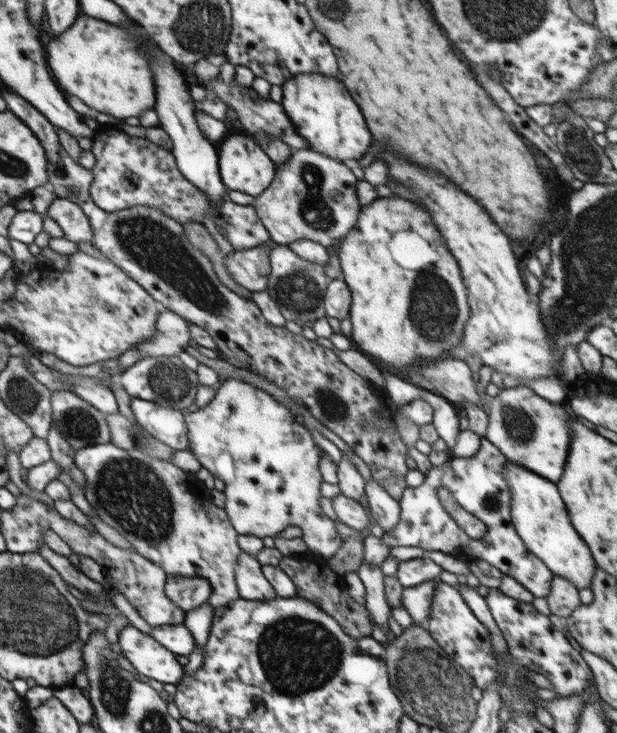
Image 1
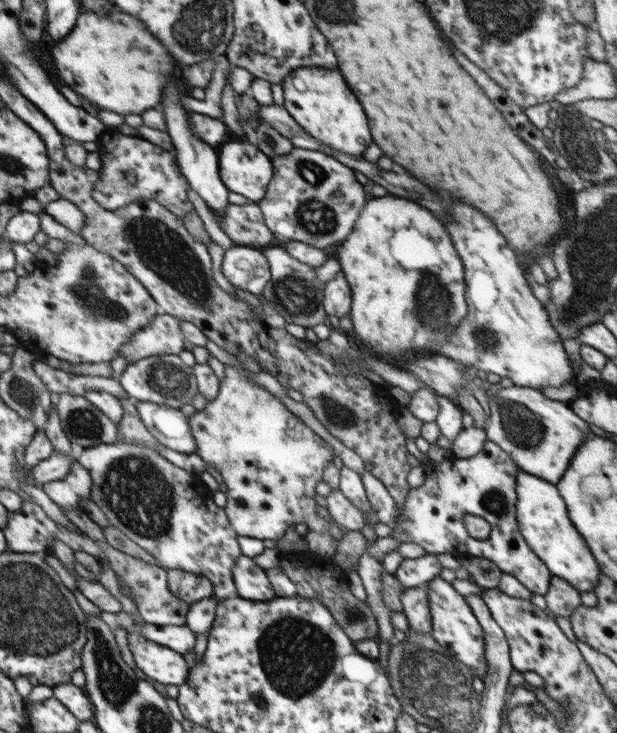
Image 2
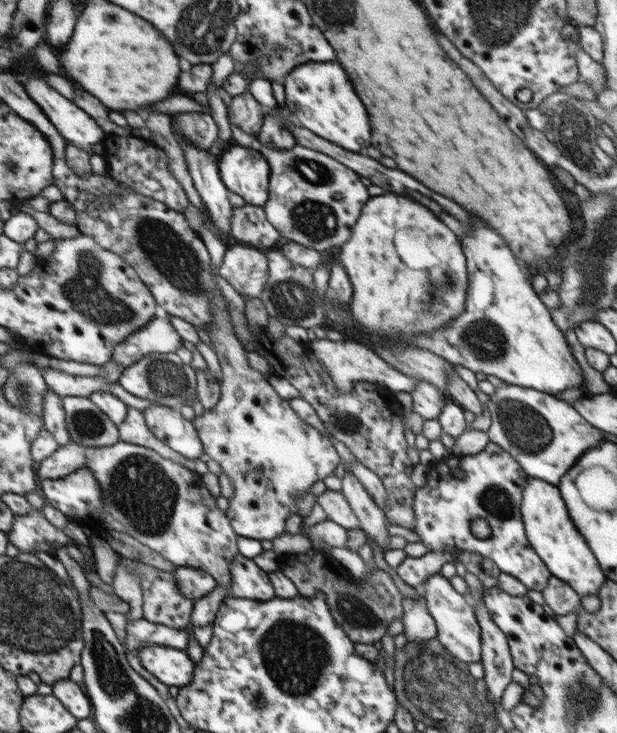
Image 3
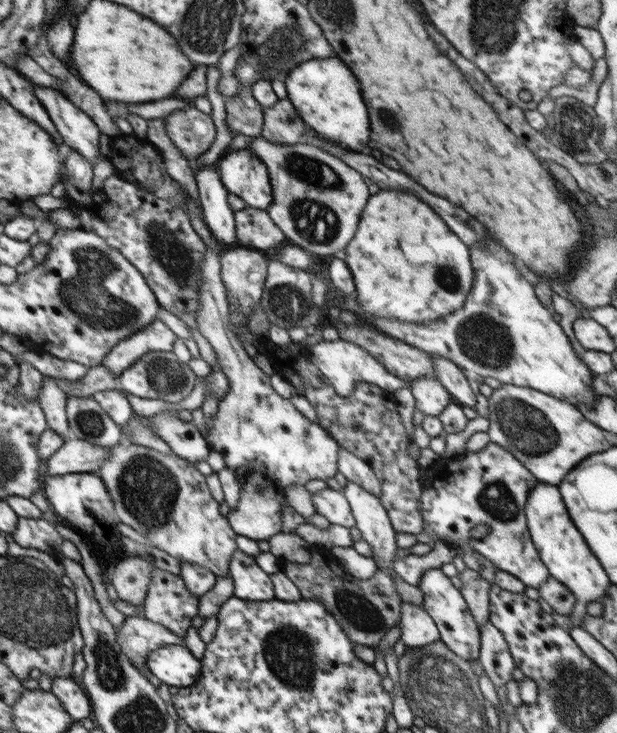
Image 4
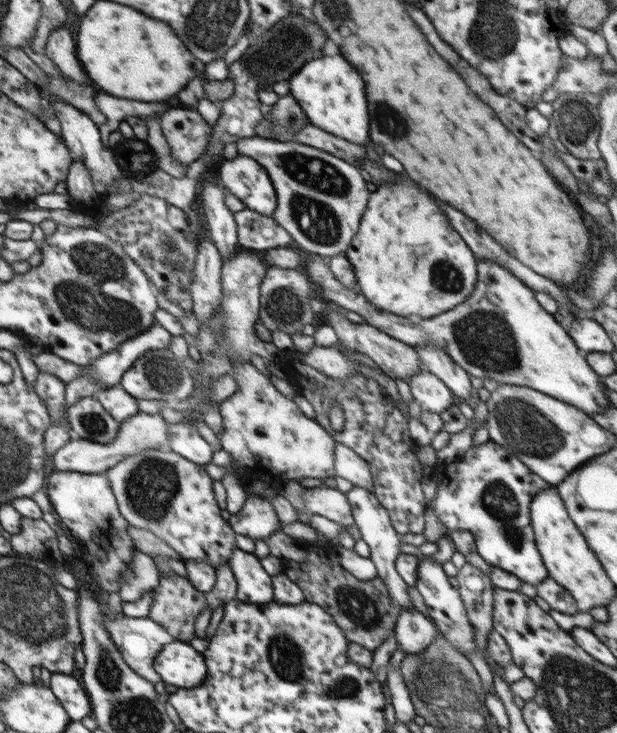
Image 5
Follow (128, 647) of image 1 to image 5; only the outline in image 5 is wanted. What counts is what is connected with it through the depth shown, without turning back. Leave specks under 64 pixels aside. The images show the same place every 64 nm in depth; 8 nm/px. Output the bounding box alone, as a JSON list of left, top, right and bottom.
[154,640,208,689]

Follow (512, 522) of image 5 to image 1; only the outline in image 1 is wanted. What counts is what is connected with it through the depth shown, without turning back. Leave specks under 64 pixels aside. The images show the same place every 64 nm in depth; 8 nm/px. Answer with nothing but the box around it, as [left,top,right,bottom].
[382,438,555,598]

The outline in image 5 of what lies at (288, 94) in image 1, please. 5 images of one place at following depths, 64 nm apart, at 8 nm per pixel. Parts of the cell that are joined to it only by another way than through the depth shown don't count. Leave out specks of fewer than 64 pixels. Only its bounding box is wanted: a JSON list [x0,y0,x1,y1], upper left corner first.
[289,56,368,144]

